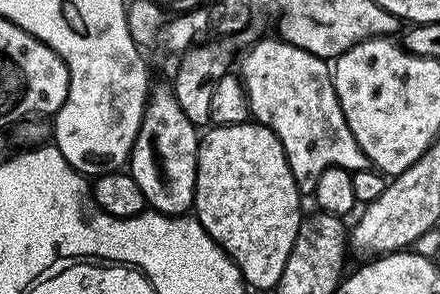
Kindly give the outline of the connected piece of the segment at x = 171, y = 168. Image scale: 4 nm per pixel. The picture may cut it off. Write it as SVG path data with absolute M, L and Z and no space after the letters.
M155 85L147 100L128 165L130 175L135 178L153 211L166 216L181 216L193 209L199 139L197 125L184 114L173 89L169 85Z

